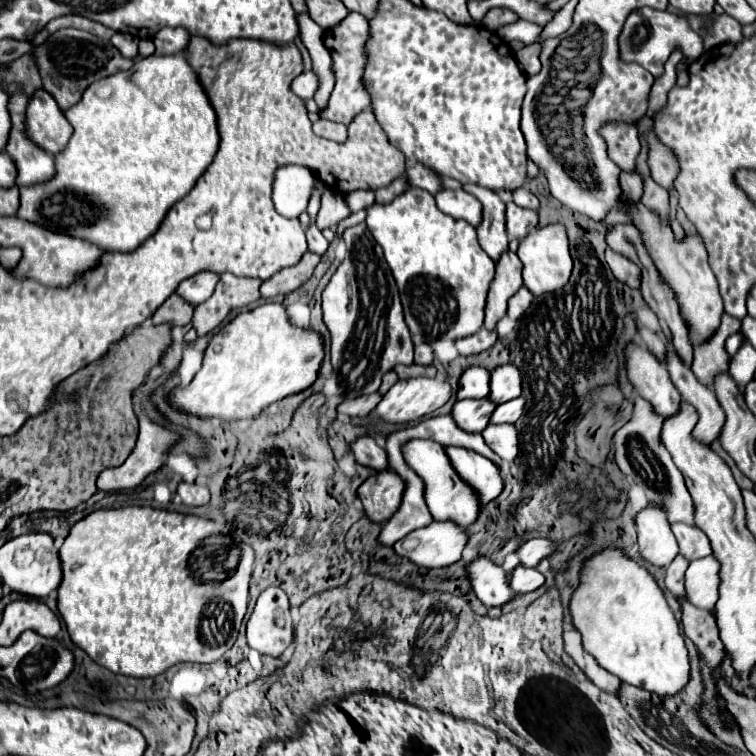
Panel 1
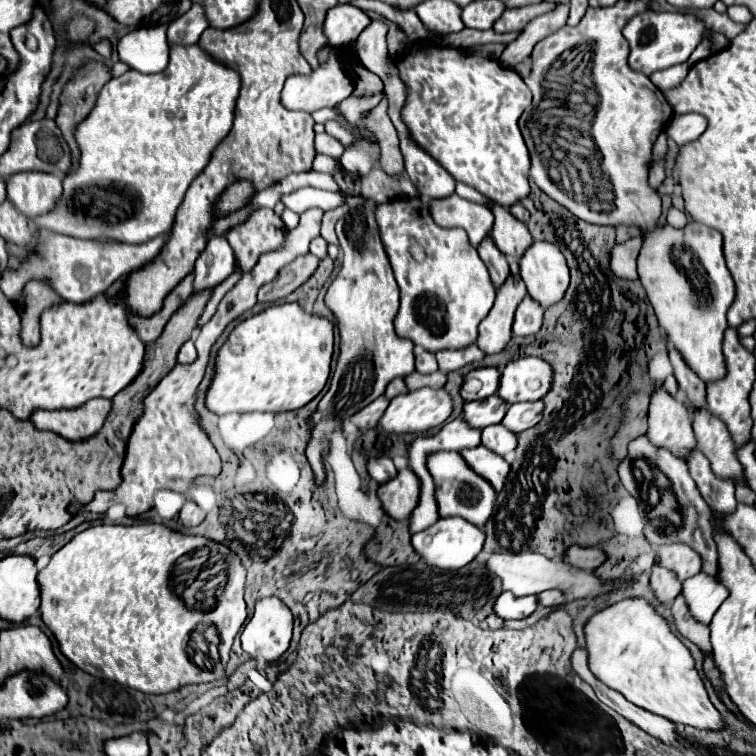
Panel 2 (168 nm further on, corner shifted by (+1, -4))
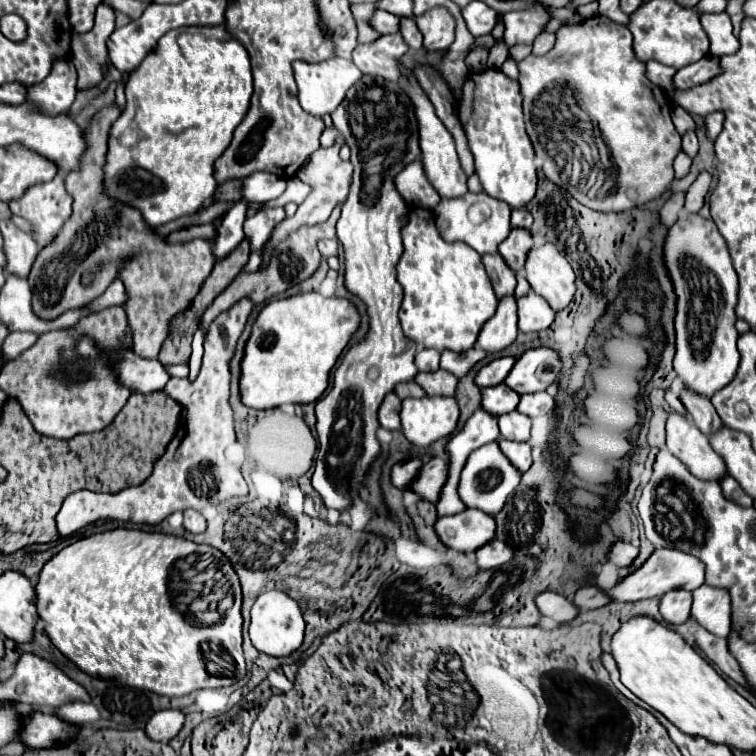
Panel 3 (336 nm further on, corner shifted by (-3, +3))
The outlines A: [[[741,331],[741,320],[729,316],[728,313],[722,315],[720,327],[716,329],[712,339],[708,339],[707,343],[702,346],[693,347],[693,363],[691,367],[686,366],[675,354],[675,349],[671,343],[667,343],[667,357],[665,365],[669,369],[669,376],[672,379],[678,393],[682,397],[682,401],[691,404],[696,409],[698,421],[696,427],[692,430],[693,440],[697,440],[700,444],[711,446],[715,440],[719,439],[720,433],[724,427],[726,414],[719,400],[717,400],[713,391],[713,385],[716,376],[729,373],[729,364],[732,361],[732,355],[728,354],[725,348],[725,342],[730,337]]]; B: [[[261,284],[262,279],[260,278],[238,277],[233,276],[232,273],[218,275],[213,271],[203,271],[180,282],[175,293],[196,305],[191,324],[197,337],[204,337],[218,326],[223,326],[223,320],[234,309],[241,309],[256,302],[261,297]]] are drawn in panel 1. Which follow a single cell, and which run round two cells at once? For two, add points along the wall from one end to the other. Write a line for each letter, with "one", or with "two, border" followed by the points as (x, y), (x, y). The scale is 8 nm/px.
A: two, border (691, 367), (690, 369), (693, 374), (705, 386), (709, 386), (712, 389)
B: two, border (220, 275), (211, 294), (206, 300), (196, 305)

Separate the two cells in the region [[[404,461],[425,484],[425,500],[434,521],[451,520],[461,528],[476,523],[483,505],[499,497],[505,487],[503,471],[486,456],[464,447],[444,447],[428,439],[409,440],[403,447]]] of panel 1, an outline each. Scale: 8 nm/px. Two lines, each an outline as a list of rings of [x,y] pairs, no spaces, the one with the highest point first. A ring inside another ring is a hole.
[[[413,439],[404,444],[403,456],[407,465],[420,475],[425,484],[426,505],[434,521],[455,521],[461,528],[467,528],[476,523],[482,509],[479,493],[476,493],[476,489],[456,473],[444,446],[433,440]]]
[[[464,447],[445,449],[456,473],[479,493],[482,506],[501,495],[505,487],[504,474],[495,461]]]

